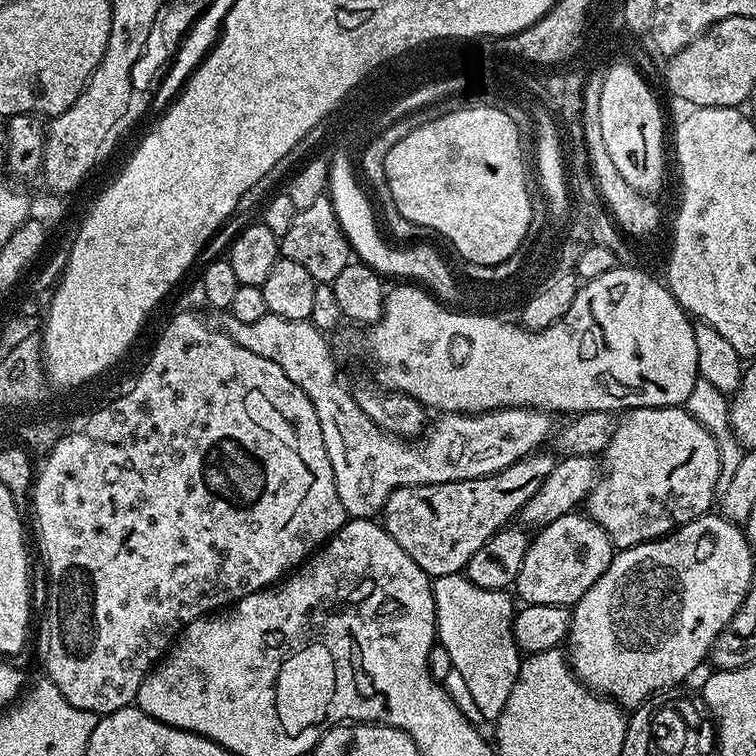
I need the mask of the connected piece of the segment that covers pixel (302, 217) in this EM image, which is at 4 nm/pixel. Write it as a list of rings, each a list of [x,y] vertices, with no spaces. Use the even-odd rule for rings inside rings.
[[[327,194],[306,206],[306,210],[296,212],[290,230],[286,230],[286,234],[279,237],[279,242],[281,257],[290,262],[298,262],[298,266],[303,266],[317,284],[331,284],[334,278],[338,278],[338,274],[342,274],[342,269],[354,256],[352,245],[338,222],[332,197]]]

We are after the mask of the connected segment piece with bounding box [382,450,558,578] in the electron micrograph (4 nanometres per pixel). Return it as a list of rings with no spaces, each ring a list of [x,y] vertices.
[[[540,450],[523,456],[518,462],[482,478],[402,486],[386,498],[382,513],[384,529],[430,578],[463,573],[470,558],[474,558],[474,554],[478,554],[501,528],[509,527],[526,502],[538,494],[542,482],[550,478],[558,460],[555,455],[545,452]]]

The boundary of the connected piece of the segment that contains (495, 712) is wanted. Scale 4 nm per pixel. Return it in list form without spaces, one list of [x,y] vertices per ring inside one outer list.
[[[471,587],[467,591],[436,592],[437,641],[448,650],[453,671],[460,676],[477,712],[492,722],[505,708],[522,661],[522,654],[513,638],[512,619],[516,606],[513,606],[513,597],[507,591],[490,591],[484,587]]]

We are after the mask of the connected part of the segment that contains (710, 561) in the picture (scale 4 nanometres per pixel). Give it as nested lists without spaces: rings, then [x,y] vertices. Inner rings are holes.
[[[719,514],[699,516],[688,524],[683,524],[681,528],[675,528],[668,535],[662,536],[658,540],[647,540],[633,548],[619,549],[613,555],[610,566],[606,566],[606,570],[598,578],[598,582],[594,582],[594,586],[590,586],[590,590],[586,590],[586,594],[582,594],[580,601],[571,605],[570,608],[572,621],[566,639],[566,655],[567,662],[571,665],[577,679],[593,693],[615,700],[624,710],[635,710],[648,697],[663,693],[665,690],[675,689],[672,688],[675,684],[682,683],[703,660],[705,663],[709,659],[718,634],[722,634],[722,630],[728,625],[730,618],[734,618],[736,611],[744,605],[746,594],[754,583],[752,556],[754,556],[754,549],[749,546],[748,539],[744,536],[743,527],[737,521],[728,520],[725,516]]]

